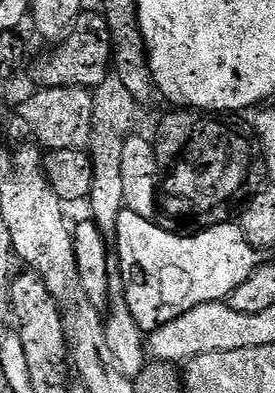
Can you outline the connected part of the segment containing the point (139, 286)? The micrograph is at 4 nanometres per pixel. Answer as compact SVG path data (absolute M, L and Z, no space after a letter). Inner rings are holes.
M124 209L118 219L114 241L115 256L120 260L120 273L125 279L126 301L137 325L143 331L161 329L166 323L176 321L186 311L199 305L223 302L237 287L246 283L258 264L258 250L244 237L239 224L213 225L201 228L193 237L179 237L155 220L134 215L134 211Z

